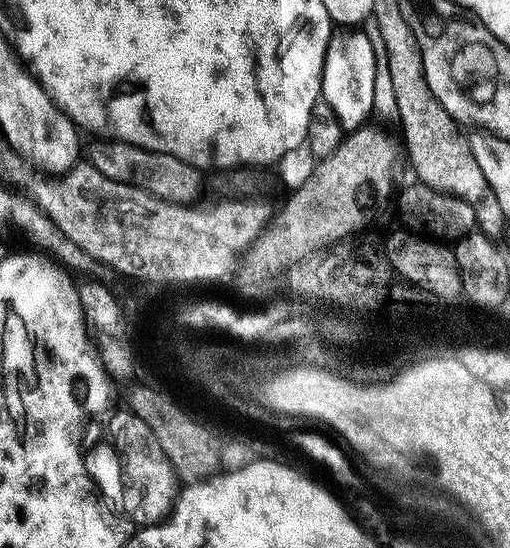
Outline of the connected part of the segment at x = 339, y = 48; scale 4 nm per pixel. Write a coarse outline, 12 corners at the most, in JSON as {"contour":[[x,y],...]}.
{"contour":[[358,28],[331,34],[322,100],[344,130],[375,105],[377,45]]}

